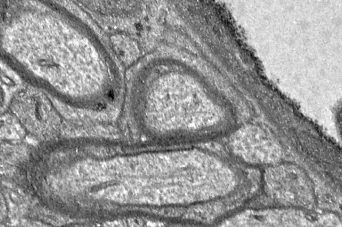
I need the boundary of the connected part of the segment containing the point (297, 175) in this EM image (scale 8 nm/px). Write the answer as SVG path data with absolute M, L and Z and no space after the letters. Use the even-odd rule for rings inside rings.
M281 162L275 166L263 168L262 193L269 196L276 206L294 207L304 210L316 210L313 185L305 171L293 163Z

